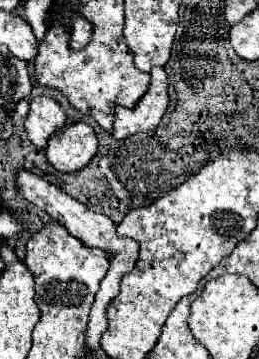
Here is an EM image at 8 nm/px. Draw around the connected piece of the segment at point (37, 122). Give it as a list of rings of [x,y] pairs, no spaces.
[[[40,95],[30,101],[30,113],[26,117],[24,127],[28,131],[28,139],[36,147],[44,149],[50,135],[56,129],[60,129],[64,123],[66,123],[66,113],[62,111],[56,99]]]

